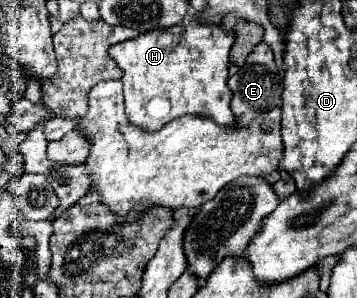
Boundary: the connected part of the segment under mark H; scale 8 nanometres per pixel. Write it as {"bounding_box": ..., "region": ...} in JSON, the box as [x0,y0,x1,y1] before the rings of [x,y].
{"bounding_box":[109,18,235,130],"region":[[[191,18],[169,28],[143,32],[139,34],[139,38],[131,38],[111,46],[109,54],[115,58],[115,62],[123,70],[121,80],[123,80],[123,92],[125,92],[125,112],[135,126],[145,130],[157,130],[183,114],[207,116],[221,126],[229,126],[235,122],[235,116],[231,112],[233,94],[227,86],[227,78],[229,78],[227,70],[231,66],[229,50],[233,46],[235,34],[229,30],[223,30],[221,24],[201,24],[201,22],[203,20],[199,18]]]}

